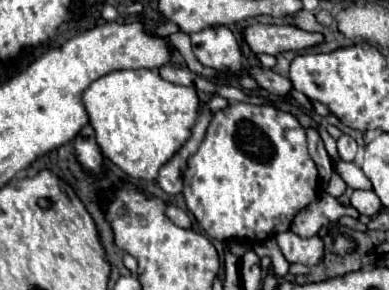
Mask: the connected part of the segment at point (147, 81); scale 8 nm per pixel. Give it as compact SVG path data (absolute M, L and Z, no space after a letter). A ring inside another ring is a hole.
M117 70L95 80L83 92L89 122L95 128L101 154L125 174L155 180L157 170L185 144L199 114L195 88L177 86L159 76L158 70Z

